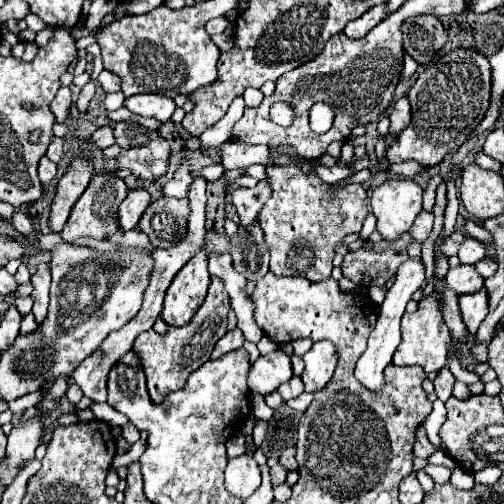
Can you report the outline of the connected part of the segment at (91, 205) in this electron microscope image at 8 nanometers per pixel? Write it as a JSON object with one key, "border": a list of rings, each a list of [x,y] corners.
{"border":[[[94,175],[90,185],[86,187],[84,195],[76,201],[72,213],[70,213],[70,219],[66,223],[66,227],[62,229],[62,239],[64,241],[76,241],[80,237],[92,237],[92,239],[98,239],[98,241],[104,241],[106,237],[122,231],[120,225],[118,225],[118,207],[120,203],[124,201],[128,189],[124,185],[122,179],[118,177],[98,177]]]}

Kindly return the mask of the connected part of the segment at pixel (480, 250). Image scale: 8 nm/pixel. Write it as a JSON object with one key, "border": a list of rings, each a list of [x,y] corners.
{"border":[[[466,237],[460,245],[460,251],[458,251],[458,257],[460,257],[460,263],[478,263],[480,259],[486,257],[486,249],[484,249],[484,243],[480,243],[478,239],[472,239],[472,237]]]}

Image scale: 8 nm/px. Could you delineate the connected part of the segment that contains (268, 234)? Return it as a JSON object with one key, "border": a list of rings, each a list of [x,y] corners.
{"border":[[[276,165],[266,169],[268,181],[272,185],[272,197],[264,203],[258,223],[264,231],[264,239],[270,251],[270,269],[274,269],[278,275],[296,275],[304,277],[312,283],[326,281],[332,273],[332,257],[336,245],[350,233],[358,233],[362,229],[362,221],[368,215],[368,201],[366,191],[360,183],[346,185],[338,189],[336,193],[328,191],[328,185],[320,181],[316,175],[306,175],[298,165]]]}

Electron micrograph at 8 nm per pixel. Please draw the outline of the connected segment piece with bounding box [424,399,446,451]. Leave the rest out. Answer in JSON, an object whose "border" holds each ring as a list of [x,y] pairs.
{"border":[[[436,399],[432,413],[430,413],[430,415],[426,417],[426,421],[424,421],[424,427],[426,427],[426,433],[428,433],[430,443],[432,443],[438,451],[442,451],[442,441],[440,441],[440,437],[438,437],[438,429],[440,429],[440,425],[442,425],[444,421],[446,421],[446,407],[444,407],[444,403],[442,403],[440,399]]]}

